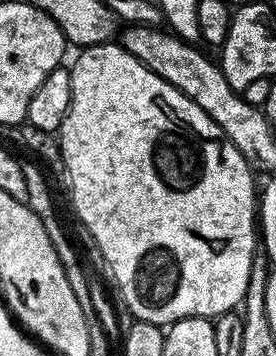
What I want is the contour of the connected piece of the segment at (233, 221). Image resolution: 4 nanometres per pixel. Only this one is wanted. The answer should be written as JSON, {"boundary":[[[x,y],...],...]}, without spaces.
{"boundary":[[[122,44],[89,45],[80,48],[78,53],[75,65],[70,66],[73,99],[69,115],[65,115],[65,123],[57,134],[62,157],[61,168],[67,172],[67,181],[71,184],[71,205],[75,208],[80,223],[87,228],[88,235],[95,240],[100,255],[107,260],[107,265],[115,276],[115,285],[119,288],[128,311],[132,313],[130,316],[137,321],[148,321],[166,327],[186,317],[214,319],[242,306],[246,288],[249,287],[250,269],[257,254],[257,177],[247,160],[243,158],[241,151],[237,151],[237,147],[233,147],[221,127],[213,123],[213,119],[209,119],[209,115],[205,115],[205,111],[201,111],[201,107],[197,107],[193,99],[189,99],[184,93],[177,91],[177,87],[161,79],[161,75],[145,67],[145,63],[137,60]]]}

